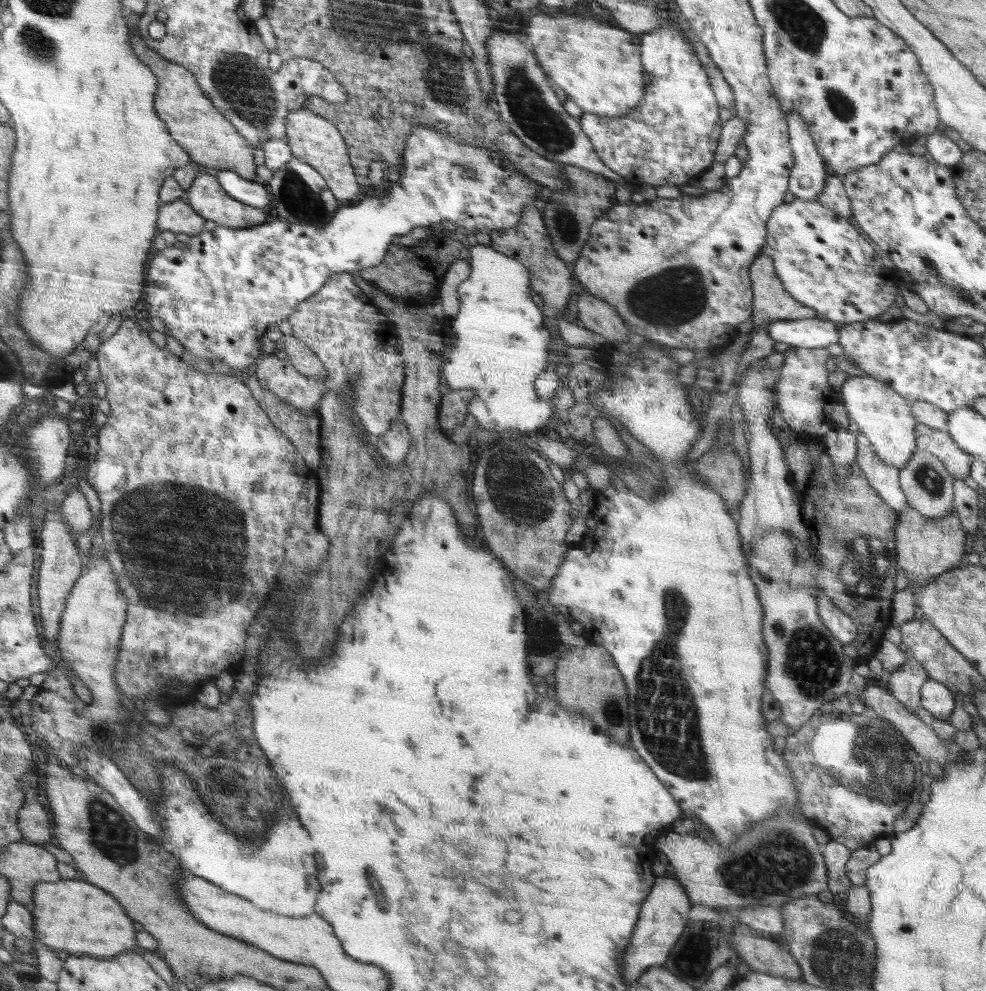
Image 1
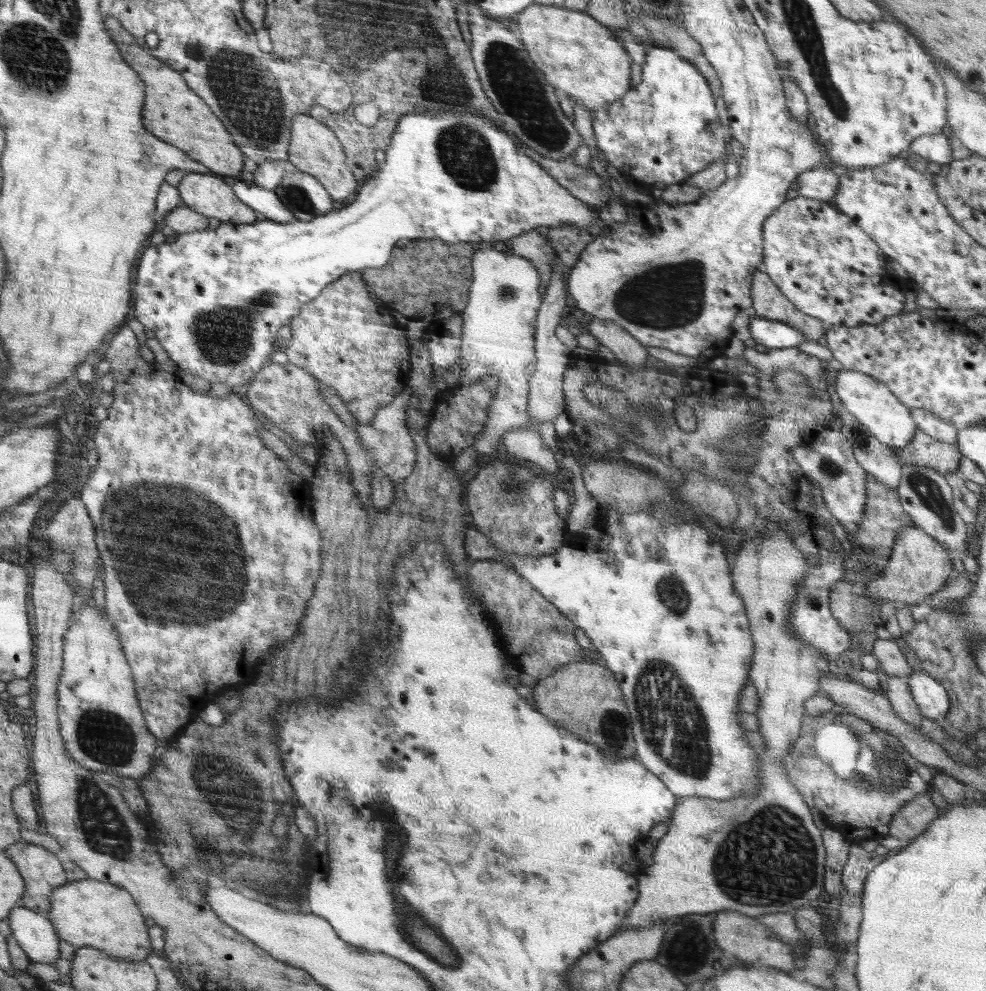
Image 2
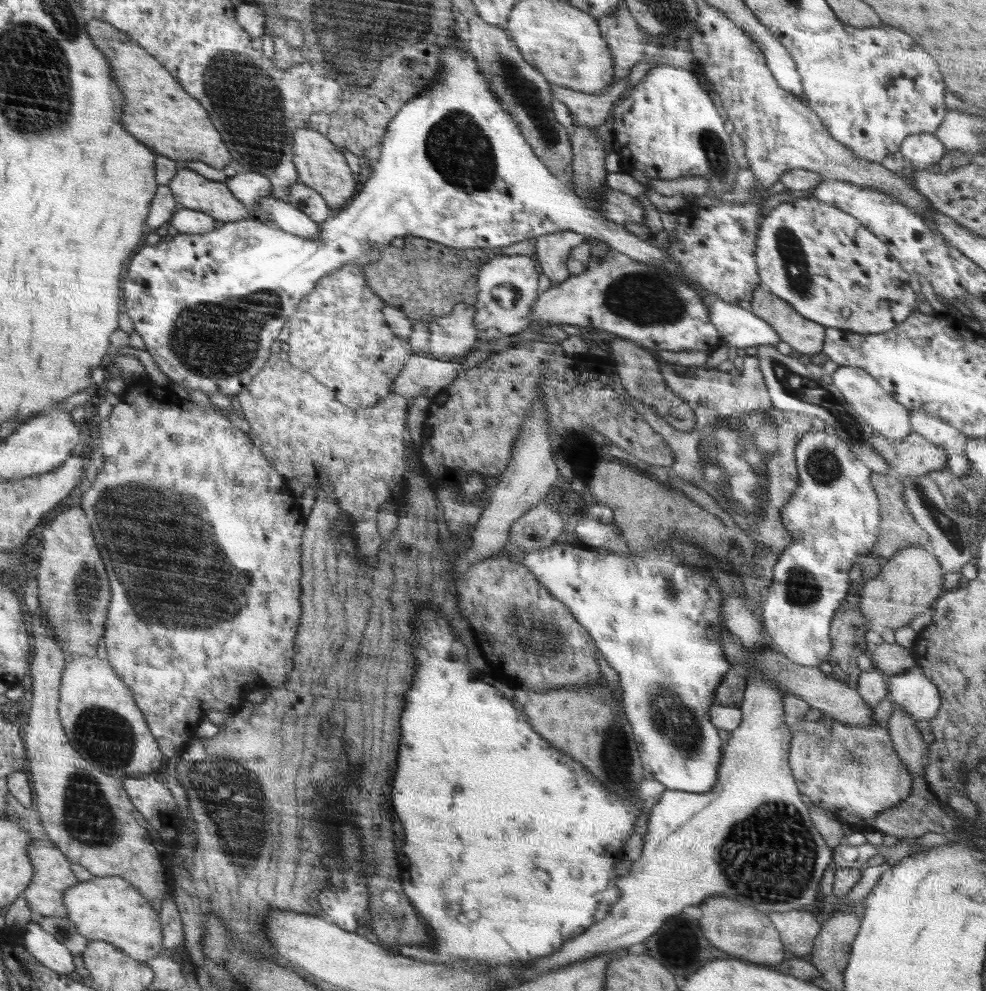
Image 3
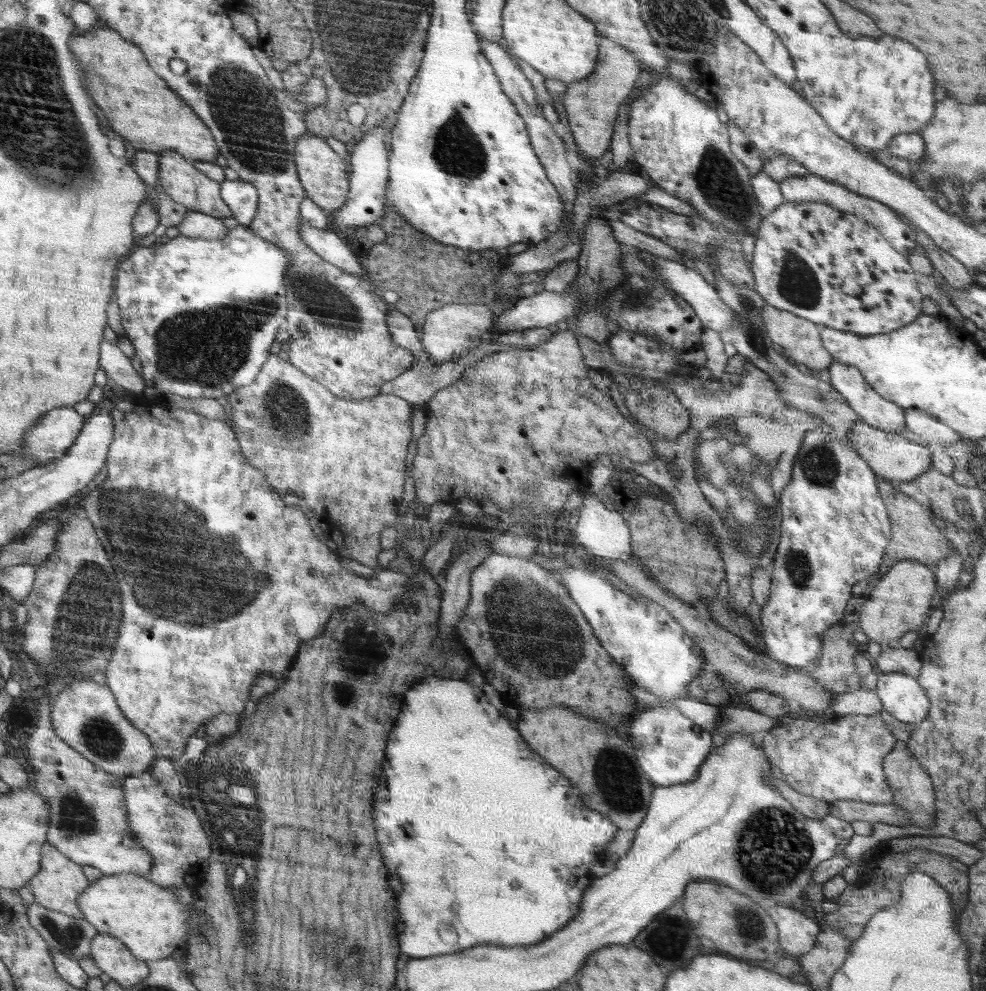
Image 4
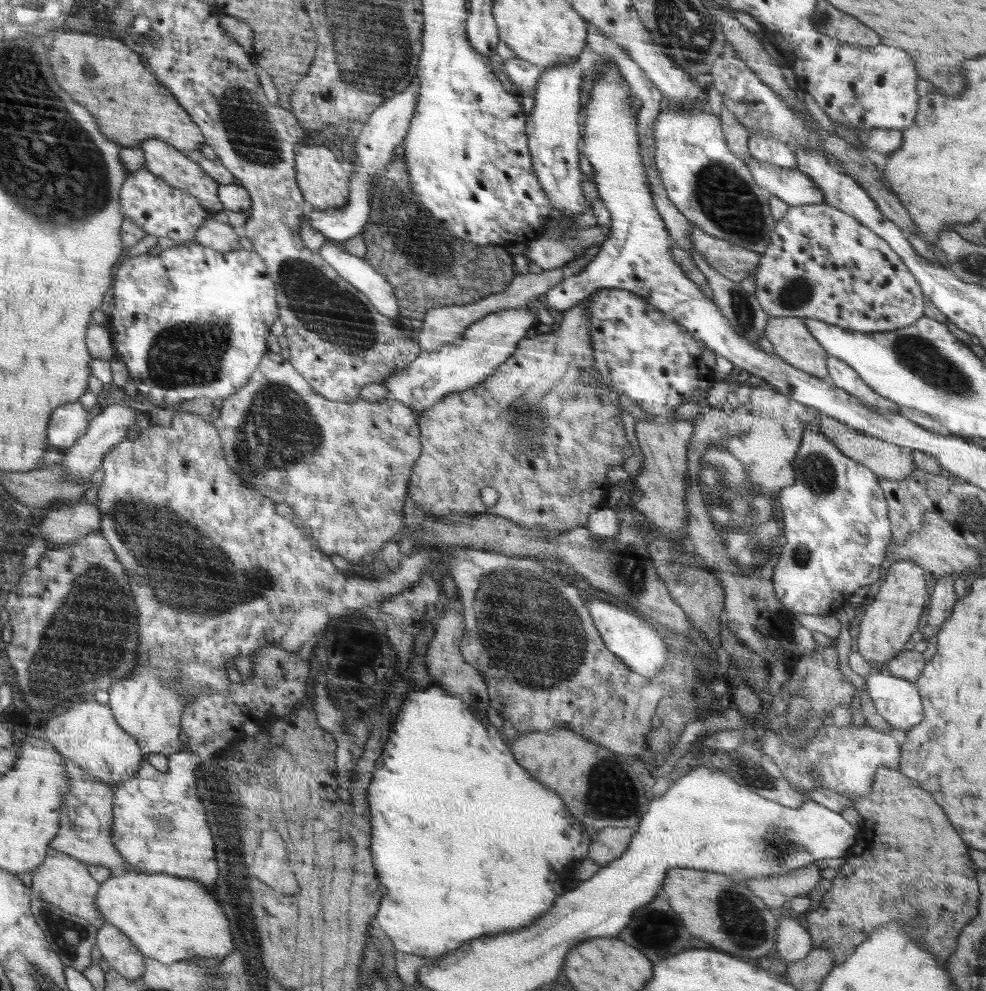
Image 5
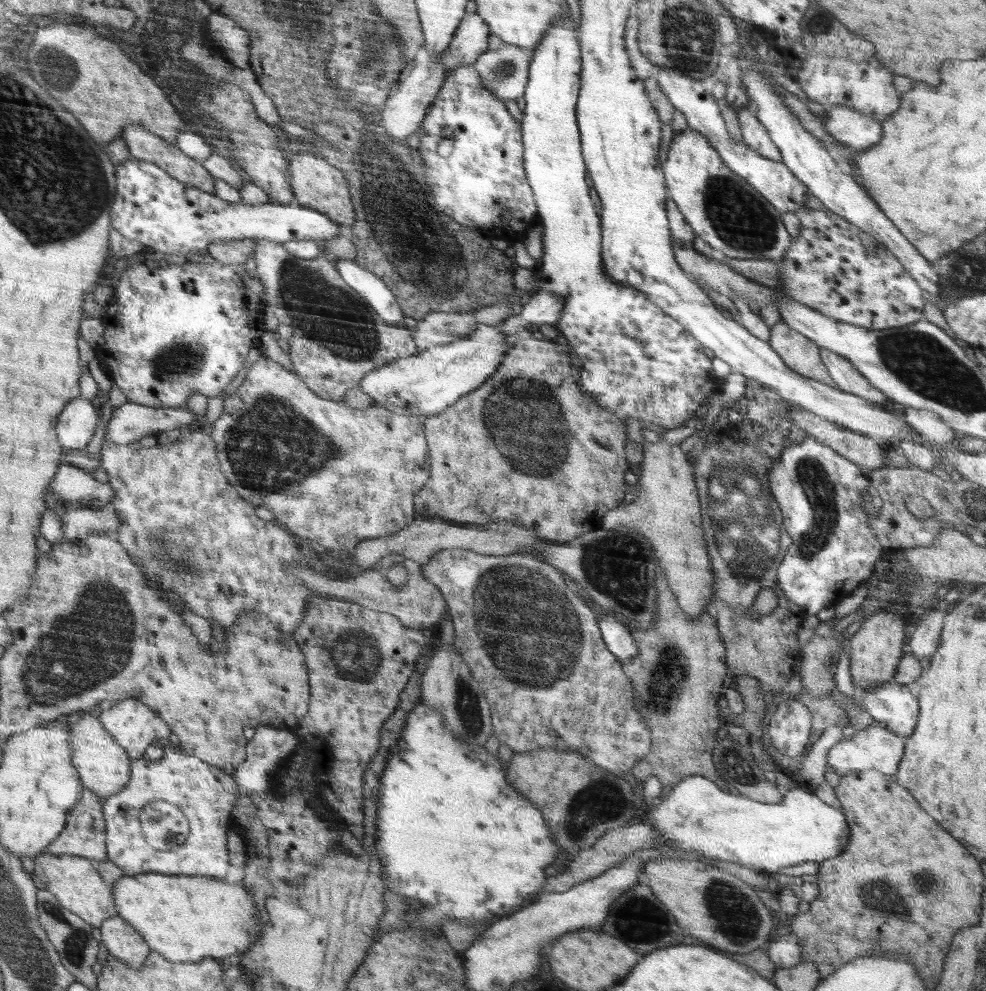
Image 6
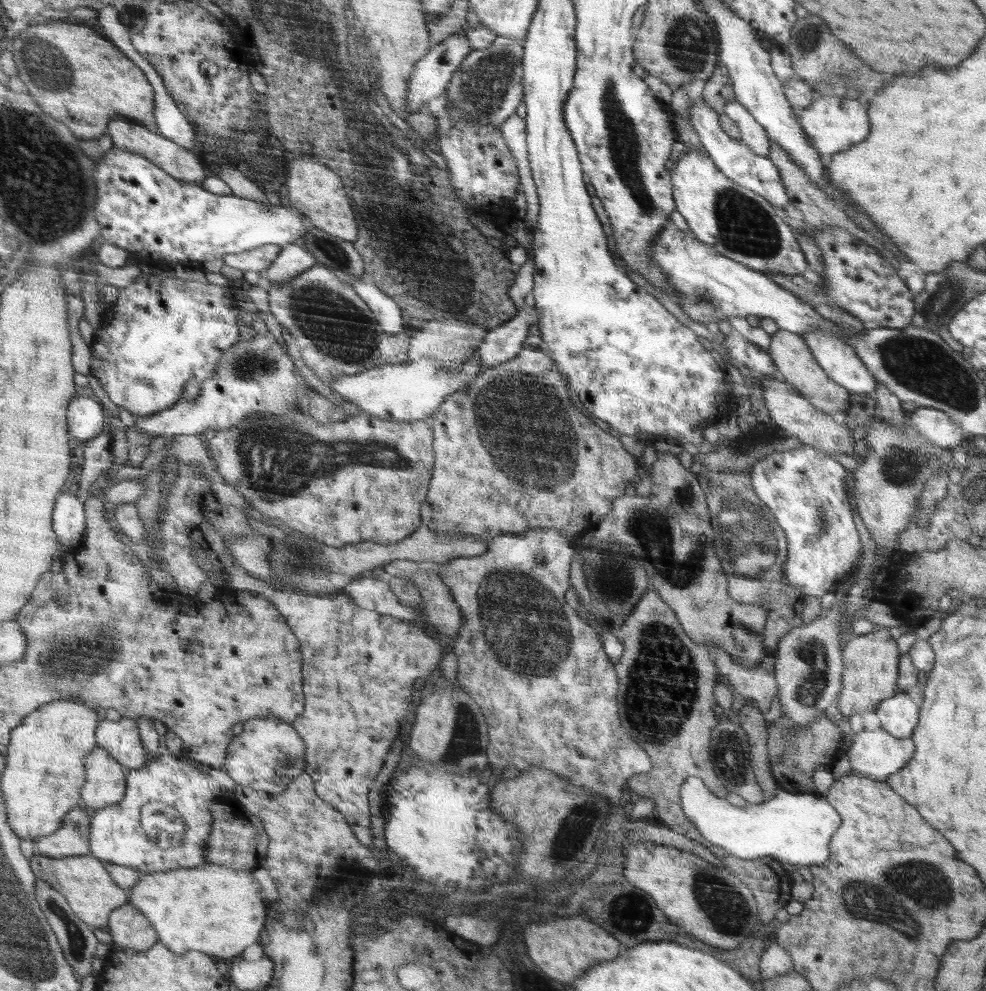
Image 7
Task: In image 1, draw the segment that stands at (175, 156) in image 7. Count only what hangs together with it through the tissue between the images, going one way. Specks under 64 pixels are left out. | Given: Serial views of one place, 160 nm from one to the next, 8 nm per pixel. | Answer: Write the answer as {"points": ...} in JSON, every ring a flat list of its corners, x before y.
{"points":[[204,172,187,188,185,199,204,218,222,226,247,229,263,225,272,218,270,211,232,198,218,178]]}

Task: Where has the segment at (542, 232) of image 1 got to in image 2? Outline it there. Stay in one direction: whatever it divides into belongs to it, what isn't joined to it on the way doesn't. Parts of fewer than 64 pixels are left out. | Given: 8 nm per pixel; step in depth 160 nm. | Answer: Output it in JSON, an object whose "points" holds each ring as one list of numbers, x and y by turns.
{"points":[[539,229,521,234,519,237,506,240,506,246,510,249,510,253,523,256,533,263,539,269,542,275,544,286,550,286,552,274,554,274,554,252,548,241,542,237]]}

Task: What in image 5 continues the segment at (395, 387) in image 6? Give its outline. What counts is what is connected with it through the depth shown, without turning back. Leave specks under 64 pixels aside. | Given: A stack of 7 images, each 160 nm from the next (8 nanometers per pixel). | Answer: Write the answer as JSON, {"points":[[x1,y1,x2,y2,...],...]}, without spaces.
{"points":[[527,306,492,313,471,325,459,341,448,343,434,352,422,351,406,369,392,373,382,382,387,388,387,398,404,402,418,412,431,409,449,394,471,389,484,382,515,352,526,331,537,324,538,321,534,322,534,312]]}

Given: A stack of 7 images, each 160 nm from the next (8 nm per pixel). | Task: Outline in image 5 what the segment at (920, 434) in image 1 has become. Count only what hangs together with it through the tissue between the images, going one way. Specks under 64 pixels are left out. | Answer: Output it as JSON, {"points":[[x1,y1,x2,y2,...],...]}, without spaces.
{"points":[[821,414,820,418,816,421,820,432,822,432,830,442,833,442,845,455,867,466,880,478,901,479,916,469,912,460,912,449,896,446,885,440,868,436,843,422,827,417,825,414]]}

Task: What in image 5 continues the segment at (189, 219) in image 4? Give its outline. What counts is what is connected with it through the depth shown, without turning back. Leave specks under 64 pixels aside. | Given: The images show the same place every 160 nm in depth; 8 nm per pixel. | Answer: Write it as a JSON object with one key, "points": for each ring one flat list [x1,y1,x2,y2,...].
{"points":[[209,218,195,234,194,242,212,247,212,250,232,252,242,248,241,244,238,244,238,240,240,238,231,225,222,224,222,220,216,222,216,220]]}

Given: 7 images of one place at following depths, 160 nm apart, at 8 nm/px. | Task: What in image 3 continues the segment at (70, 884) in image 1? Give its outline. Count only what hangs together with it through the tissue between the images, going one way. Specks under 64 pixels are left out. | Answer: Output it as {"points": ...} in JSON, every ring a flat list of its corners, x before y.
{"points":[[95,877,79,882,63,894,63,901,68,911,66,917,88,940,112,943,143,963,159,956,163,947,163,923,148,900,128,879]]}

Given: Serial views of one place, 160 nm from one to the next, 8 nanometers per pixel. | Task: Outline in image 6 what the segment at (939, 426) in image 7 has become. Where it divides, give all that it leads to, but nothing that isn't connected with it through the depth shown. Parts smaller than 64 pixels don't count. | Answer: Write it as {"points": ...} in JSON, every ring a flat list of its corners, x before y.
{"points":[[905,407,904,420,918,434,921,434,924,440,932,444,943,444,957,440,956,432,931,410]]}

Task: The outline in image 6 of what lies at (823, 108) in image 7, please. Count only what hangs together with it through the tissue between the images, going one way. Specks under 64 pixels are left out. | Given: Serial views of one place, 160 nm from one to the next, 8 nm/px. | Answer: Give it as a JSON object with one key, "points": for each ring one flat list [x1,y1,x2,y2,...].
{"points":[[836,105,822,119,824,130,834,141,852,149,852,154,864,154,866,149,882,140,882,125,872,117,861,115,847,106]]}

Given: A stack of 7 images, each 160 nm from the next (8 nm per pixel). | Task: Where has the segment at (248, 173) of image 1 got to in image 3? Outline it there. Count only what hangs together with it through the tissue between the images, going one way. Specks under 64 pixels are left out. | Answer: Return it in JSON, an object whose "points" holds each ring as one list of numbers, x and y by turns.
{"points":[[88,19,87,31,112,66,113,78,123,88,126,101,123,102,122,122,128,122,127,130,136,134,140,142,148,142,158,156,163,155,183,164,200,161,223,169,234,161,227,144,208,118,207,111,183,90,182,84,155,56,143,50,130,35,117,30,112,24,99,19]]}

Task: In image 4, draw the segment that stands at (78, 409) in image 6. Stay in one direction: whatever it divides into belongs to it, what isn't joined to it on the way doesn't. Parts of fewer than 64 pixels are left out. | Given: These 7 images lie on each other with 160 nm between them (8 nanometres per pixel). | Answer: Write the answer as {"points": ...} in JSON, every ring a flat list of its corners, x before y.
{"points":[[60,407,46,414,27,431,22,456,31,456,36,464,45,465,62,458,78,440,82,415,72,407]]}

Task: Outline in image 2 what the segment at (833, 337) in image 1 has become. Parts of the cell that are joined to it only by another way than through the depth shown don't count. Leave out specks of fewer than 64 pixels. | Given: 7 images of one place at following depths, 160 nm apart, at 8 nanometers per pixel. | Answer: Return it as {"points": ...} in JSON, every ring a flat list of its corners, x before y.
{"points":[[753,317,748,324,750,338,769,349,796,347,808,341,805,334,780,321]]}

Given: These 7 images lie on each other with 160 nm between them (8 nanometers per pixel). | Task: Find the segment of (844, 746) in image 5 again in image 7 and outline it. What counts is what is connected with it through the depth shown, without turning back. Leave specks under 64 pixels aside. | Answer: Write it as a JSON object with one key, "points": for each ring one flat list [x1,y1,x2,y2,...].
{"points":[[885,729,861,731,852,740,852,745,847,748,852,772,878,781,901,770,915,751,911,738,898,739]]}

